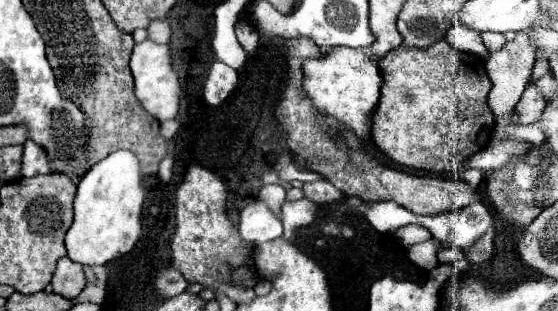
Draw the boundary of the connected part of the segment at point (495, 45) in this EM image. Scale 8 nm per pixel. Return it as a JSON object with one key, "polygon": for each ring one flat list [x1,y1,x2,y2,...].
{"polygon":[[484,33,482,39,484,39,484,45,488,47,488,51,498,51,506,43,502,33]]}

